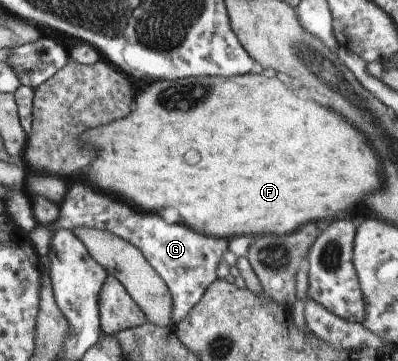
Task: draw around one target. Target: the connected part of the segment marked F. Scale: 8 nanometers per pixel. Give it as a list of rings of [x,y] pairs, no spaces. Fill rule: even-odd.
[[[268,71],[261,74],[246,73],[229,77],[219,76],[198,77],[196,79],[185,78],[184,80],[157,80],[155,83],[151,83],[151,85],[147,85],[147,87],[145,87],[143,91],[137,95],[137,97],[134,97],[130,111],[133,111],[133,113],[128,112],[123,119],[117,118],[114,122],[109,122],[109,125],[97,126],[96,128],[85,130],[79,137],[79,139],[82,142],[85,142],[89,147],[93,146],[96,149],[96,157],[84,169],[82,177],[85,177],[85,181],[87,181],[87,184],[90,186],[93,186],[98,190],[103,189],[106,194],[111,193],[111,195],[115,198],[119,195],[119,197],[121,197],[121,201],[127,201],[127,203],[131,203],[133,207],[135,207],[135,201],[137,201],[137,207],[141,207],[143,211],[149,211],[149,207],[153,207],[153,211],[159,211],[159,209],[163,209],[163,207],[167,205],[167,199],[169,199],[169,203],[171,203],[171,205],[175,205],[175,211],[177,211],[177,213],[179,213],[179,217],[181,217],[179,221],[183,222],[185,225],[188,225],[191,229],[202,233],[203,235],[231,239],[241,235],[256,237],[260,236],[261,233],[275,233],[275,235],[288,234],[291,233],[293,229],[297,229],[297,227],[305,225],[305,223],[311,223],[311,221],[321,221],[321,219],[329,219],[329,217],[335,217],[337,213],[347,213],[347,211],[351,211],[351,209],[353,209],[353,207],[355,207],[355,205],[357,205],[357,203],[359,203],[365,195],[369,195],[369,193],[373,193],[375,189],[379,189],[379,187],[381,187],[381,181],[379,181],[379,161],[377,161],[375,151],[367,145],[367,141],[365,141],[366,137],[356,127],[353,127],[341,114],[333,111],[329,106],[321,105],[320,102],[317,102],[315,99],[309,98],[308,95],[305,95],[305,93],[303,93],[298,87],[285,85],[285,82],[281,81],[276,74],[271,74]]]

